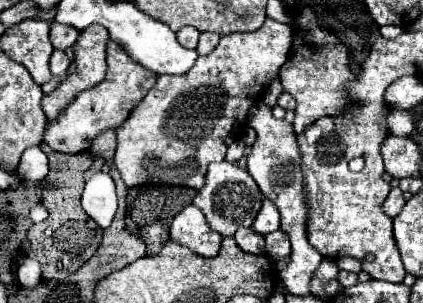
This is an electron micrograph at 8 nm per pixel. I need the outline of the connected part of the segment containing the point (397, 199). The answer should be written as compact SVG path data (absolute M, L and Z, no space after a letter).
M392 188L390 194L388 194L388 198L386 198L386 202L384 202L384 210L390 212L390 216L394 218L394 216L402 210L402 206L404 206L402 190L400 190L400 188Z

